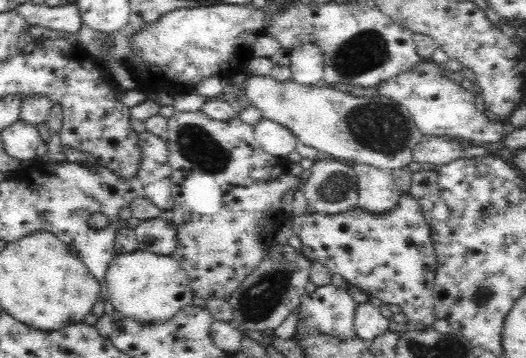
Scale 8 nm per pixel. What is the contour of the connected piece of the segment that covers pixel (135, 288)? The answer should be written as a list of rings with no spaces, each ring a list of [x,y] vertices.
[[[143,250],[116,254],[103,280],[107,283],[108,297],[114,309],[141,323],[168,321],[173,313],[191,304],[193,299],[194,291],[187,272],[175,258],[163,254]]]

